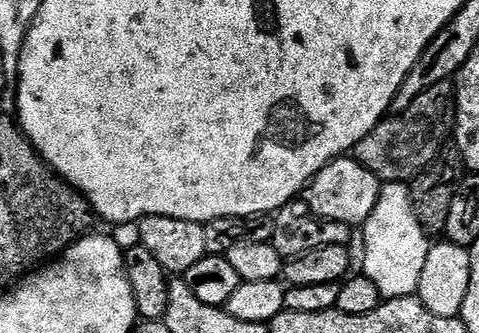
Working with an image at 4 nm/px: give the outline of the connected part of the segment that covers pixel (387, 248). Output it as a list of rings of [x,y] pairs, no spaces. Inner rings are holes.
[[[388,182],[380,189],[374,214],[362,225],[364,232],[363,275],[378,286],[381,297],[396,300],[399,296],[416,296],[420,291],[422,270],[430,247],[429,233],[418,222],[412,205],[412,190],[404,182]]]

